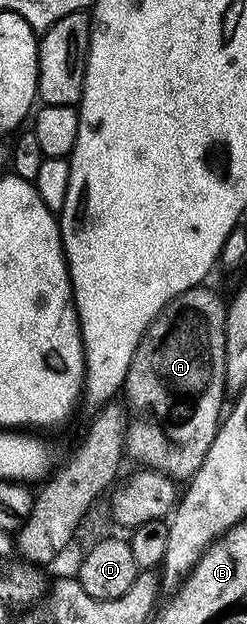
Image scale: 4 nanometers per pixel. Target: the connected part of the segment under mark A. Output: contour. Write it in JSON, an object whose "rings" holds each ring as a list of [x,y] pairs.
{"rings":[[[206,287],[184,290],[151,322],[136,346],[124,385],[125,403],[132,413],[125,455],[175,482],[189,481],[200,470],[224,416],[222,399],[228,396],[225,338],[228,304]]]}

